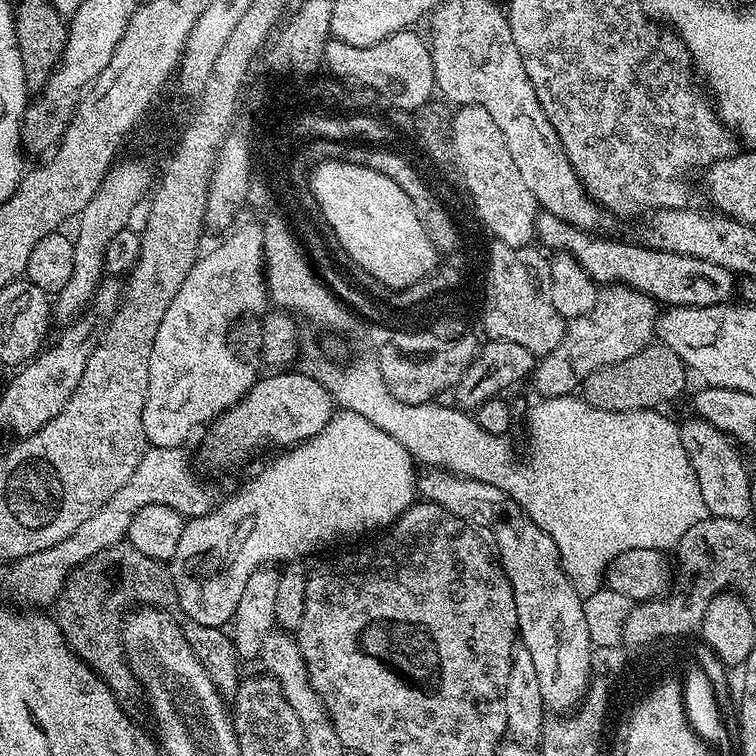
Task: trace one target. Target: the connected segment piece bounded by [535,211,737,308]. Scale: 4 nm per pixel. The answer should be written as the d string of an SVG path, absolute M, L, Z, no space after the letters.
M541 211L536 217L535 239L541 240L539 243L545 249L552 248L553 253L569 252L597 286L625 284L627 288L652 297L657 305L673 308L714 306L727 304L733 299L737 277L729 268L686 254L662 252L640 242L627 244L624 240L603 240L596 235L600 234L570 226L546 211Z

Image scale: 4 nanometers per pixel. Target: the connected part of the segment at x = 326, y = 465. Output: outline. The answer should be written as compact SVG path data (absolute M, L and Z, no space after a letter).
M337 411L321 432L281 452L284 453L274 457L253 480L246 481L236 493L227 497L232 504L232 520L244 524L244 536L240 536L240 532L232 536L232 588L220 588L220 576L228 576L228 572L220 572L220 564L208 564L208 560L212 560L208 548L204 548L204 556L196 556L196 560L184 564L184 576L176 583L176 593L180 599L179 611L185 612L183 615L187 619L202 626L224 628L231 621L234 610L238 610L246 578L250 578L254 570L276 562L272 560L296 562L304 558L300 556L320 552L339 540L352 540L375 528L387 529L417 499L418 468L406 446L390 438L386 430L374 426L374 422L366 422L362 414Z

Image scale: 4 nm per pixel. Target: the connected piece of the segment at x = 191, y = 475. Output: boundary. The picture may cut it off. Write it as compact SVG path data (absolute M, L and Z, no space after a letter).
M149 446L142 454L142 462L138 462L137 468L134 469L134 474L130 474L130 478L126 481L126 486L122 486L122 490L118 490L118 494L114 494L114 498L110 498L110 502L106 502L106 506L102 506L102 510L90 514L90 518L86 518L86 522L82 522L82 526L78 526L78 530L74 530L74 534L70 538L58 542L58 546L50 546L50 550L42 550L38 554L30 554L26 558L15 561L5 571L9 572L5 574L4 580L8 583L9 590L24 603L21 605L55 605L56 599L64 589L65 582L68 581L68 575L75 570L76 565L85 564L90 558L94 558L94 554L98 554L104 548L109 548L111 544L121 543L127 537L128 527L134 518L134 514L138 514L138 510L142 510L142 506L150 506L151 504L168 506L185 518L204 516L207 512L212 511L217 503L218 495L216 496L215 490L206 481L199 480L196 477L196 472L192 469L192 464L188 461L188 456L184 451L183 447L153 448Z

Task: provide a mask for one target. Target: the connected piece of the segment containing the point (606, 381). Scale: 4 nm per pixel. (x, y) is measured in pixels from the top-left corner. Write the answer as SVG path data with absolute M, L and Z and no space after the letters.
M653 342L634 354L634 358L626 358L626 362L614 362L614 366L602 366L602 370L594 370L594 374L590 374L590 378L583 382L582 399L596 408L615 412L633 412L639 408L656 410L664 406L660 404L668 404L675 396L683 394L688 376L689 369L672 348Z

